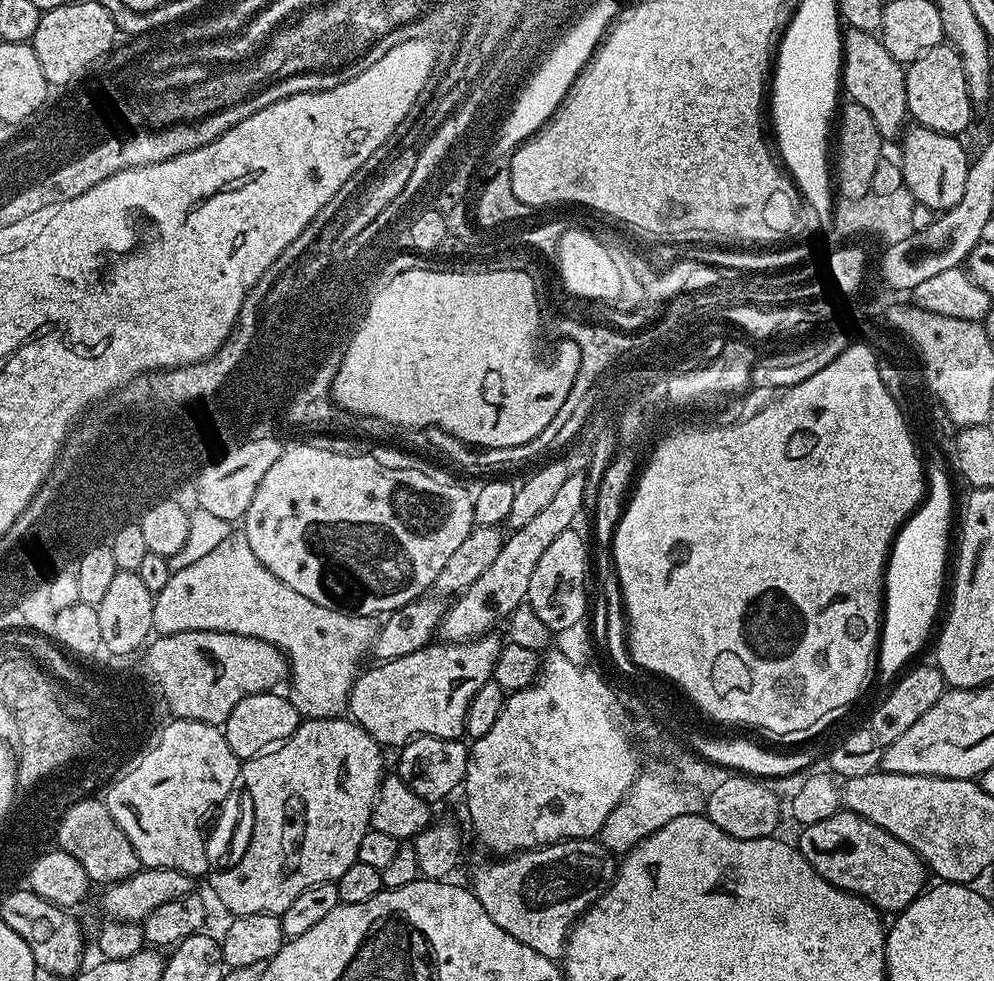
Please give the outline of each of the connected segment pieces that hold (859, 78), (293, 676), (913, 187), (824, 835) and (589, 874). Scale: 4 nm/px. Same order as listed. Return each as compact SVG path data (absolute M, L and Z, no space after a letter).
M848 28L842 36L842 88L847 99L851 103L863 106L870 113L870 118L874 118L874 123L878 125L878 130L885 141L892 142L892 139L899 137L905 131L906 123L909 119L908 107L906 106L906 78L904 77L905 65L898 63L894 58L890 58L890 50L880 41L879 35L863 32L857 28Z
M229 534L226 542L214 546L214 550L199 562L186 566L186 570L171 573L166 586L155 593L152 626L161 636L179 632L229 632L270 642L288 657L291 702L301 717L309 720L335 720L347 713L352 683L365 663L364 655L367 652L369 655L375 645L378 633L377 621L371 616L351 616L330 610L326 606L318 606L318 602L310 602L310 598L298 594L298 590L290 590L286 582L270 574L267 566L254 558L254 550L250 550L250 542L246 542L242 534Z
M912 126L903 133L904 149L898 155L899 166L904 173L904 185L913 194L916 203L930 206L937 214L958 206L966 191L966 174L970 155L957 137L947 136L938 130Z
M841 810L822 822L803 825L799 831L798 847L810 866L814 866L826 882L869 900L881 913L898 914L925 891L926 869L920 855L906 846L906 842L898 842L898 838L858 814Z
M599 839L561 840L559 844L521 850L507 858L492 858L489 864L478 865L472 872L470 887L478 902L482 902L486 914L490 914L506 934L514 934L514 938L530 946L530 950L538 950L538 954L559 961L568 947L572 925L591 908L600 893L611 886L617 867L617 857Z

